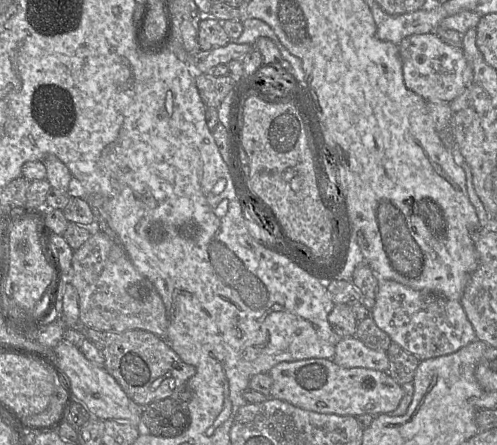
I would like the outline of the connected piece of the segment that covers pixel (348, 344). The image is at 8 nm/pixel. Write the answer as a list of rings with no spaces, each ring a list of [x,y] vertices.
[[[356,336],[340,338],[332,360],[345,368],[363,367],[385,372],[388,372],[389,368],[389,359],[385,351],[367,347]]]

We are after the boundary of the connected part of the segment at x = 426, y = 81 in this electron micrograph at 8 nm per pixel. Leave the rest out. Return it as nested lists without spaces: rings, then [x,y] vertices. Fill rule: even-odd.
[[[426,33],[404,38],[398,44],[398,50],[405,86],[426,101],[443,101],[450,104],[465,89],[467,60],[462,48],[448,45],[435,33]]]

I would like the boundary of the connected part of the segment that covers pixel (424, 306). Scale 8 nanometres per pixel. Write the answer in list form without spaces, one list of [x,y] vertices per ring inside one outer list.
[[[379,280],[370,316],[393,342],[420,361],[455,353],[477,339],[460,301],[414,290],[393,280]]]

